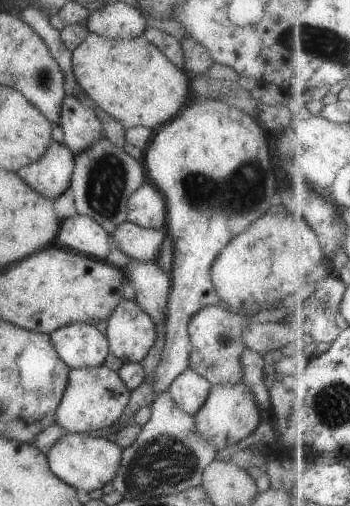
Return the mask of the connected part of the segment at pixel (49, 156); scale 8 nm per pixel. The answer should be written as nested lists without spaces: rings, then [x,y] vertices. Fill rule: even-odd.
[[[51,141],[36,162],[21,167],[17,175],[39,195],[51,201],[70,187],[74,154],[63,143]]]

